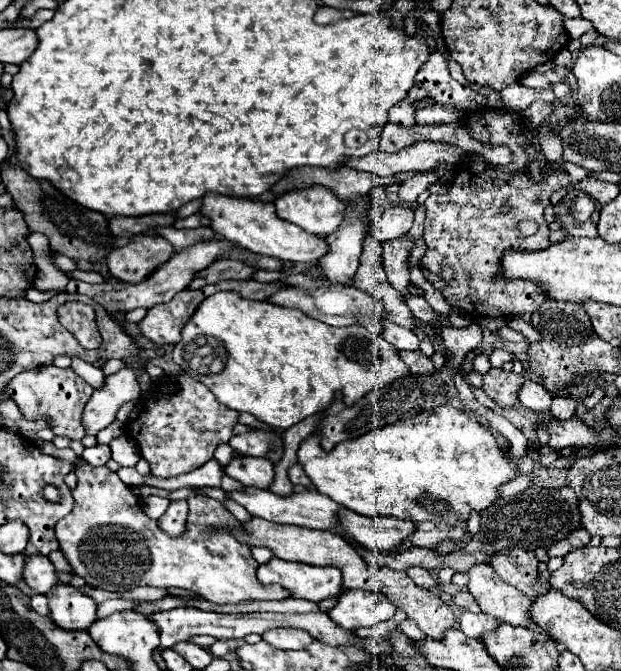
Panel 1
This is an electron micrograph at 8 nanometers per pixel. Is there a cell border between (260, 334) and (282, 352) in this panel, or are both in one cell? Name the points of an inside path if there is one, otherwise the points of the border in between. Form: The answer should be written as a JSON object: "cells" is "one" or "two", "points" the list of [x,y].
{"cells":"one","points":[[269,347]]}

